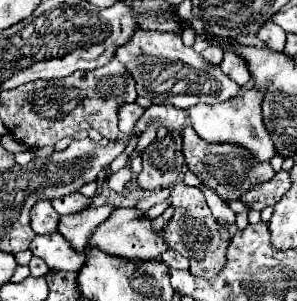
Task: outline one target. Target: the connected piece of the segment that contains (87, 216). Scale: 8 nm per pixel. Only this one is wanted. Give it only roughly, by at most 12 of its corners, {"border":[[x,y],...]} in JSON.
{"border":[[90,206],[60,216],[58,232],[76,252],[84,252],[96,224],[116,206]]}

